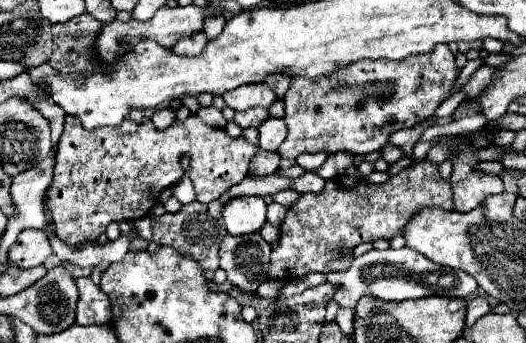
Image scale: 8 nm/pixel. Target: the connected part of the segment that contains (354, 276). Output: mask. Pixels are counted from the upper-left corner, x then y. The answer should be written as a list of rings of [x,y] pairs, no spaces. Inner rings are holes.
[[[403,247],[403,249],[371,249],[365,255],[357,257],[353,265],[347,271],[331,271],[327,273],[327,281],[335,285],[333,299],[341,307],[355,309],[361,295],[371,295],[383,301],[405,301],[405,299],[421,299],[429,295],[441,295],[441,297],[461,297],[469,299],[477,293],[479,285],[471,275],[459,269],[441,267],[437,263],[431,263],[417,251]]]

